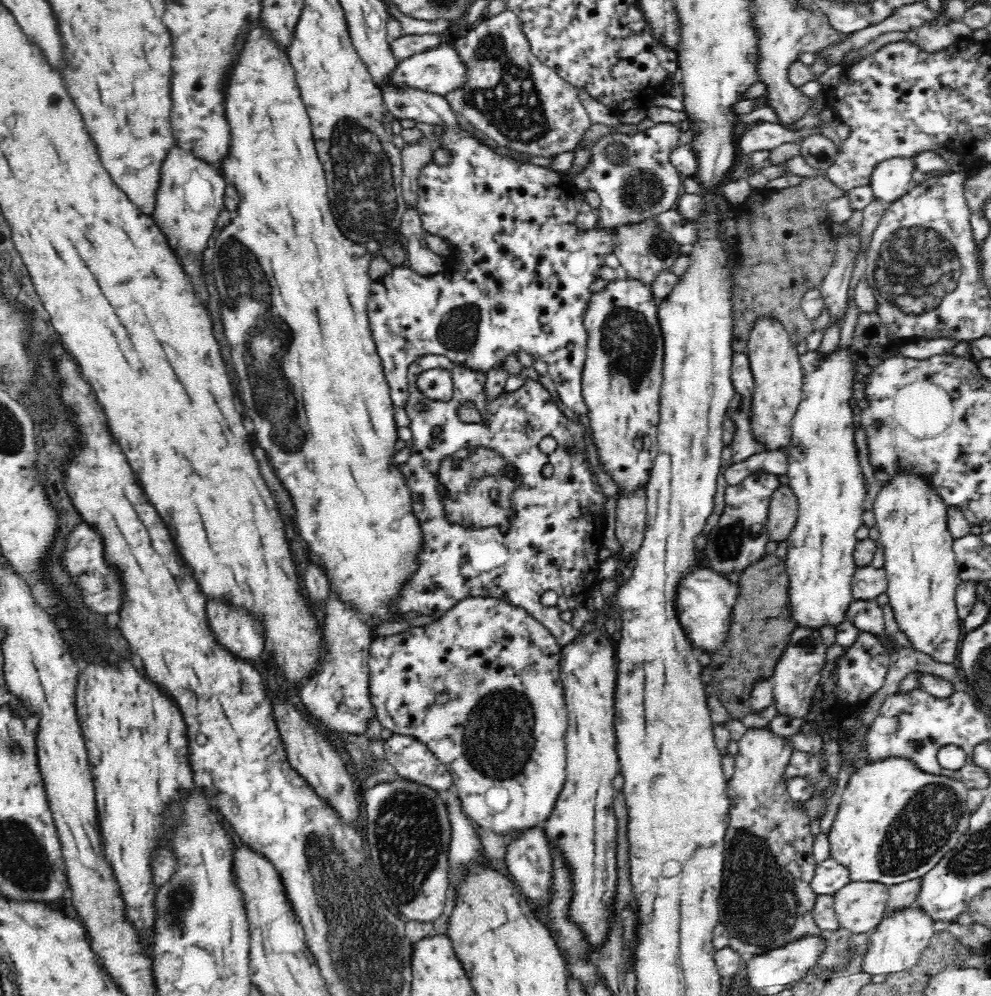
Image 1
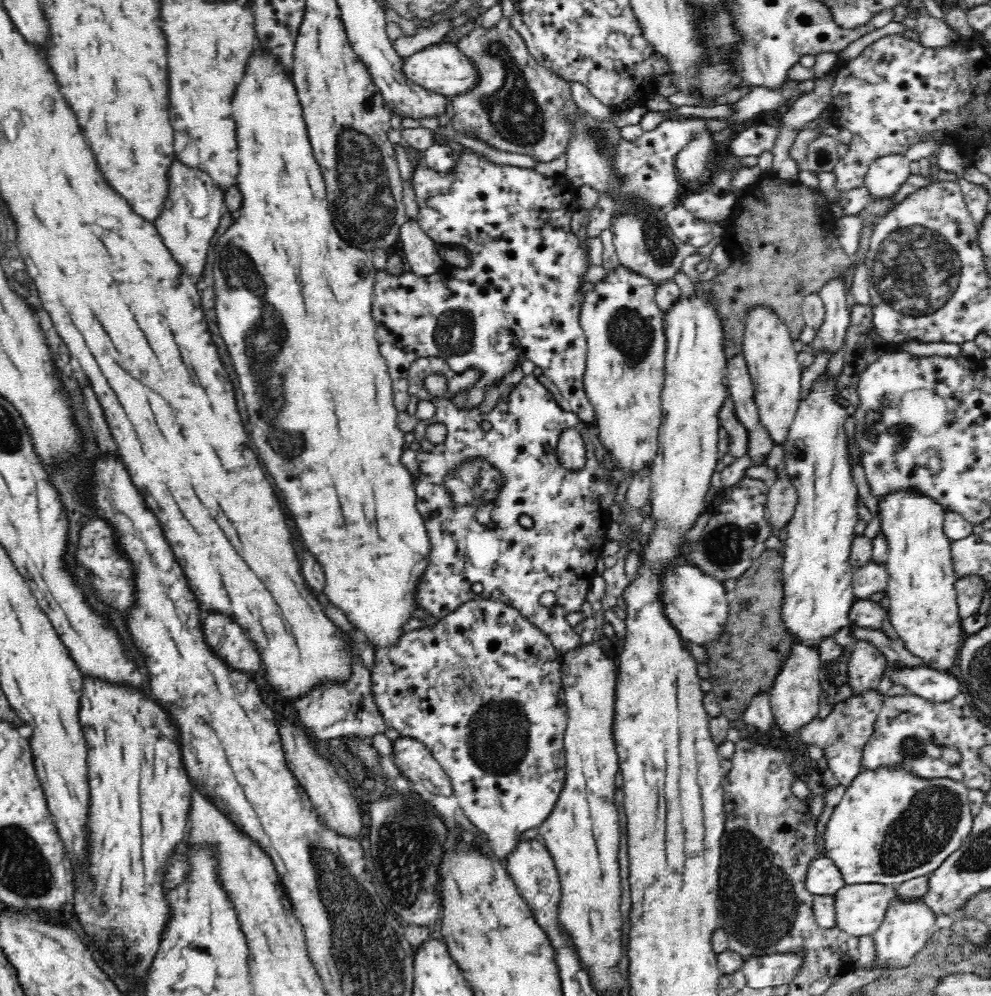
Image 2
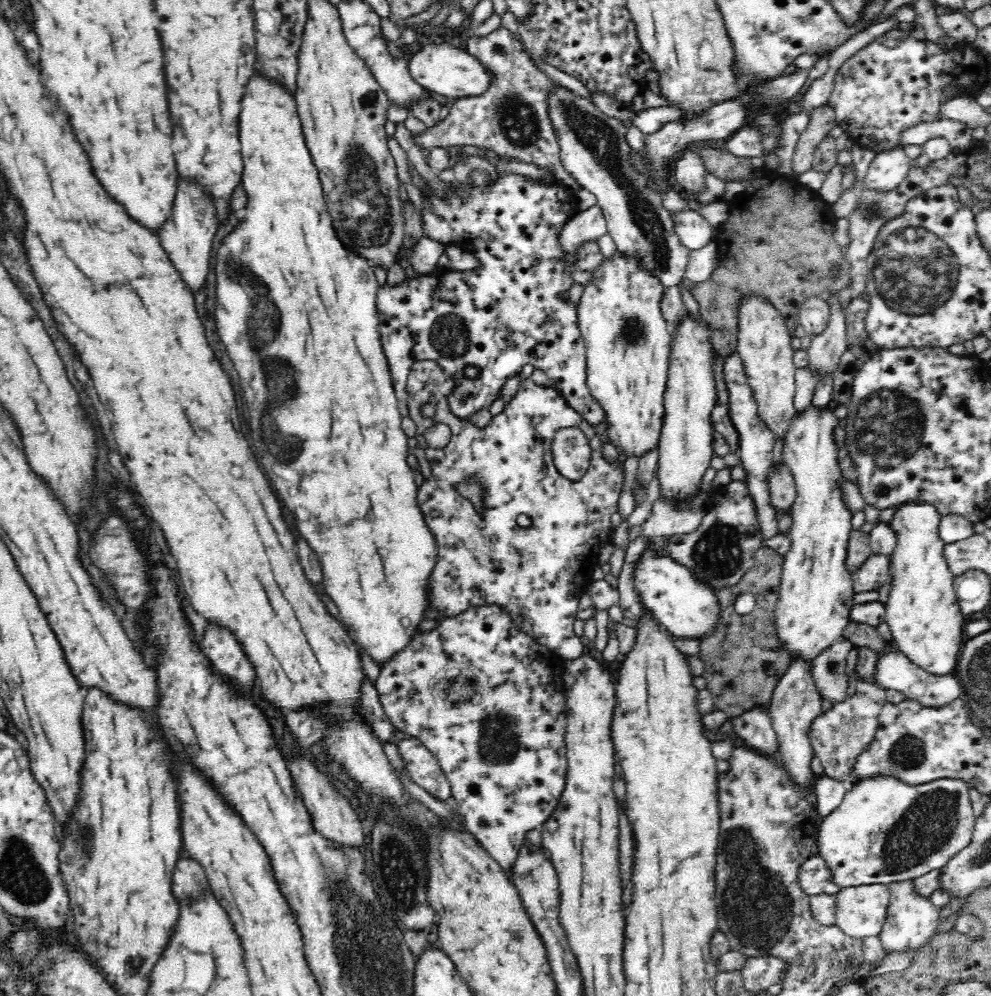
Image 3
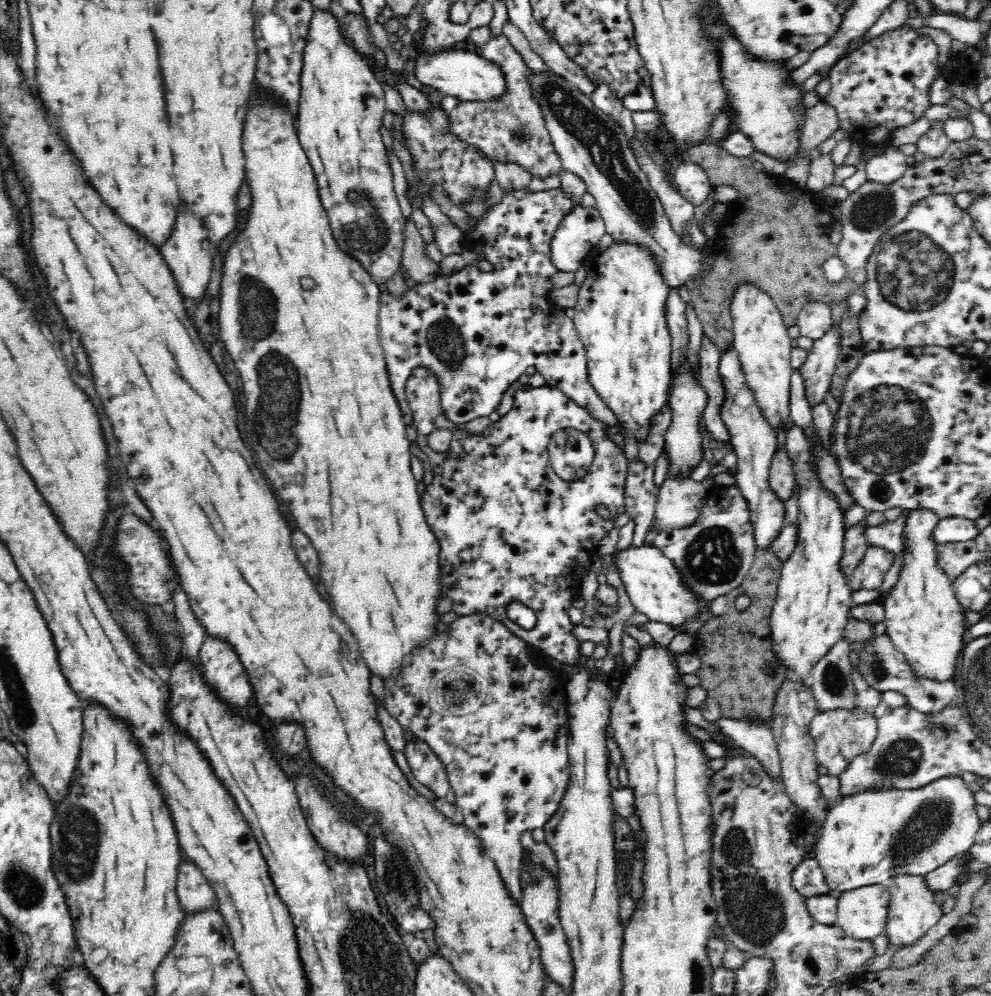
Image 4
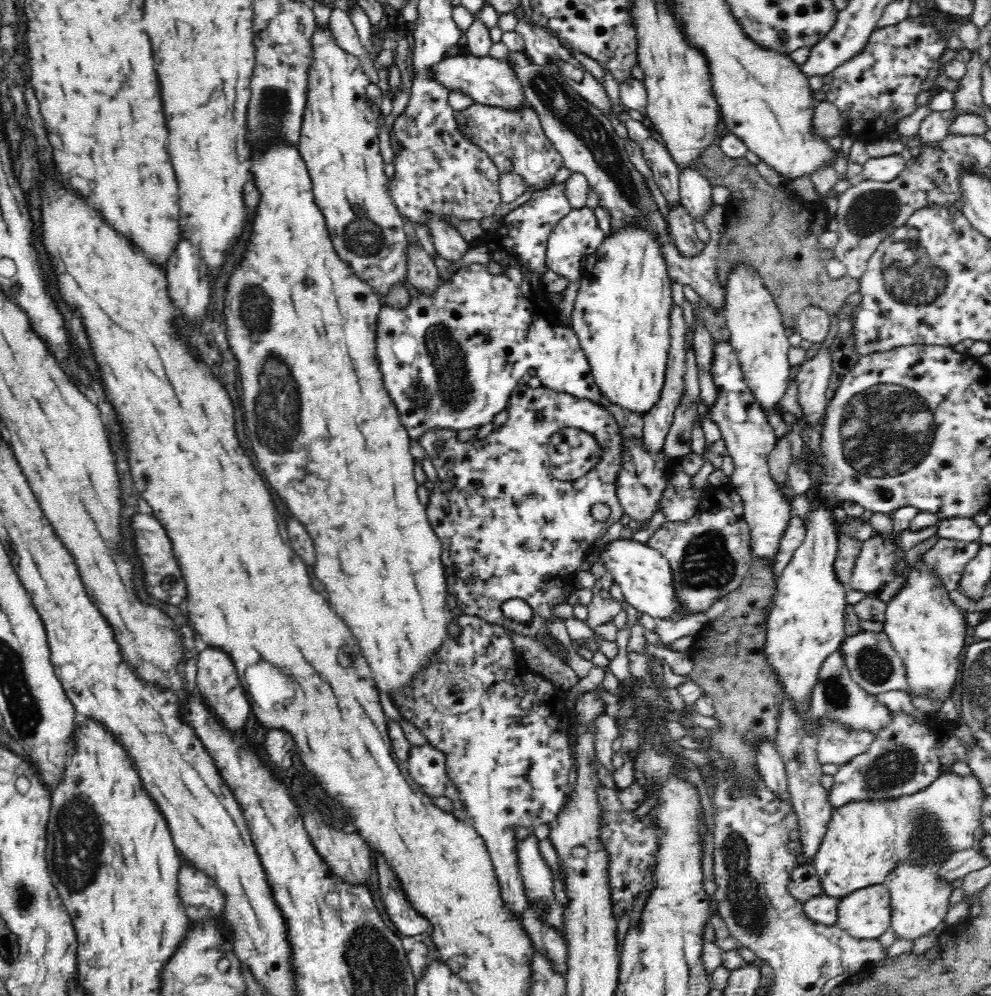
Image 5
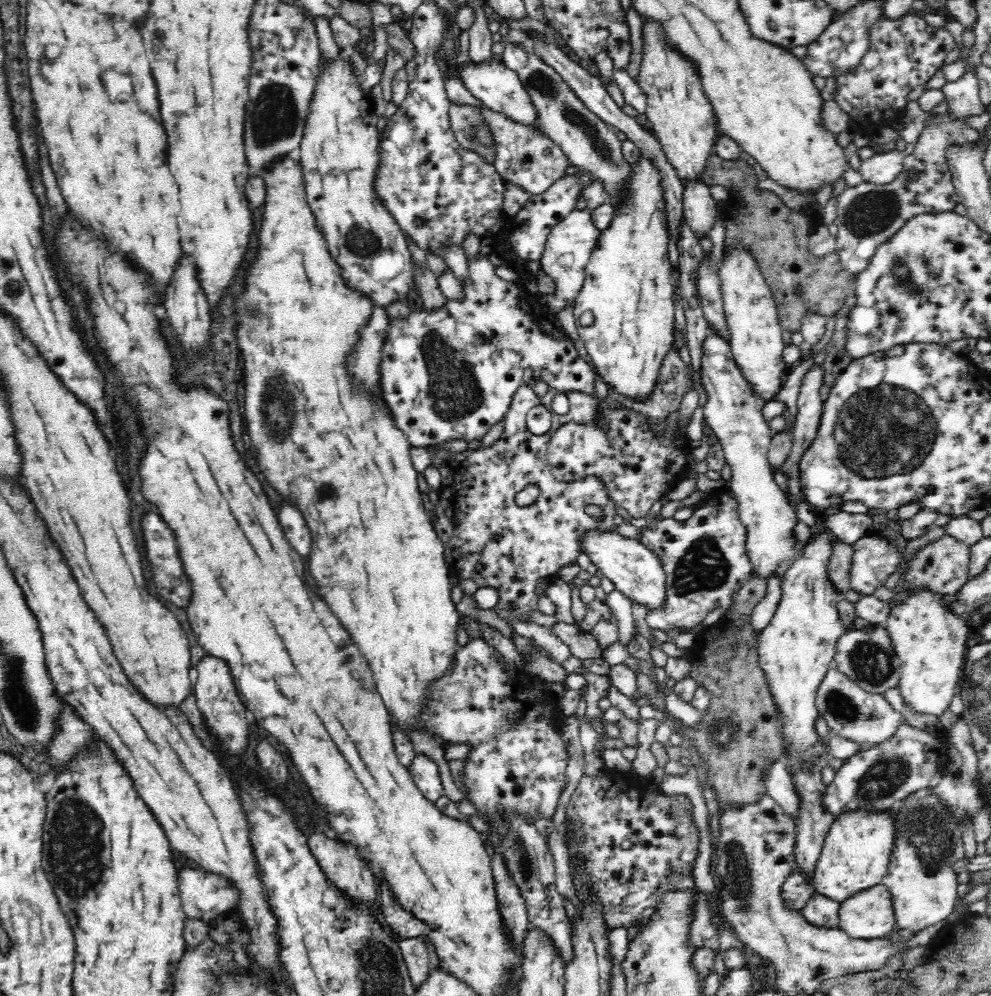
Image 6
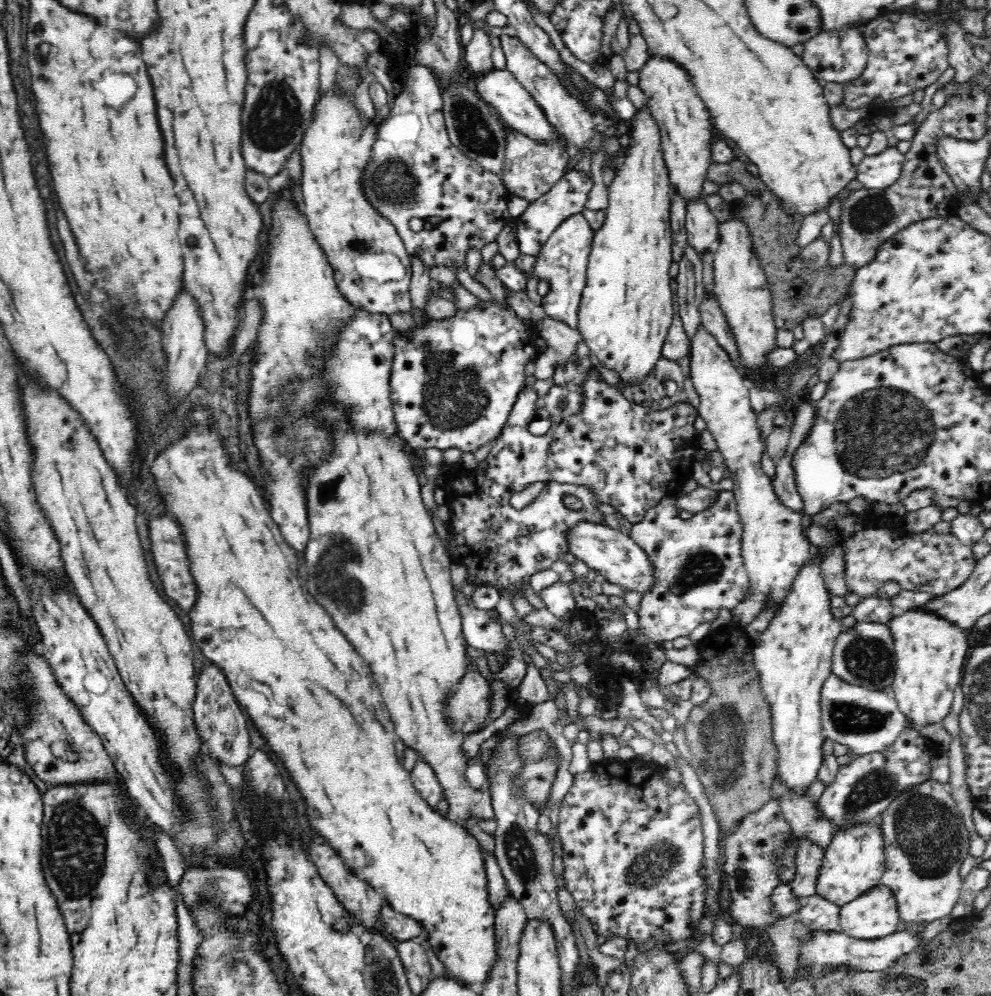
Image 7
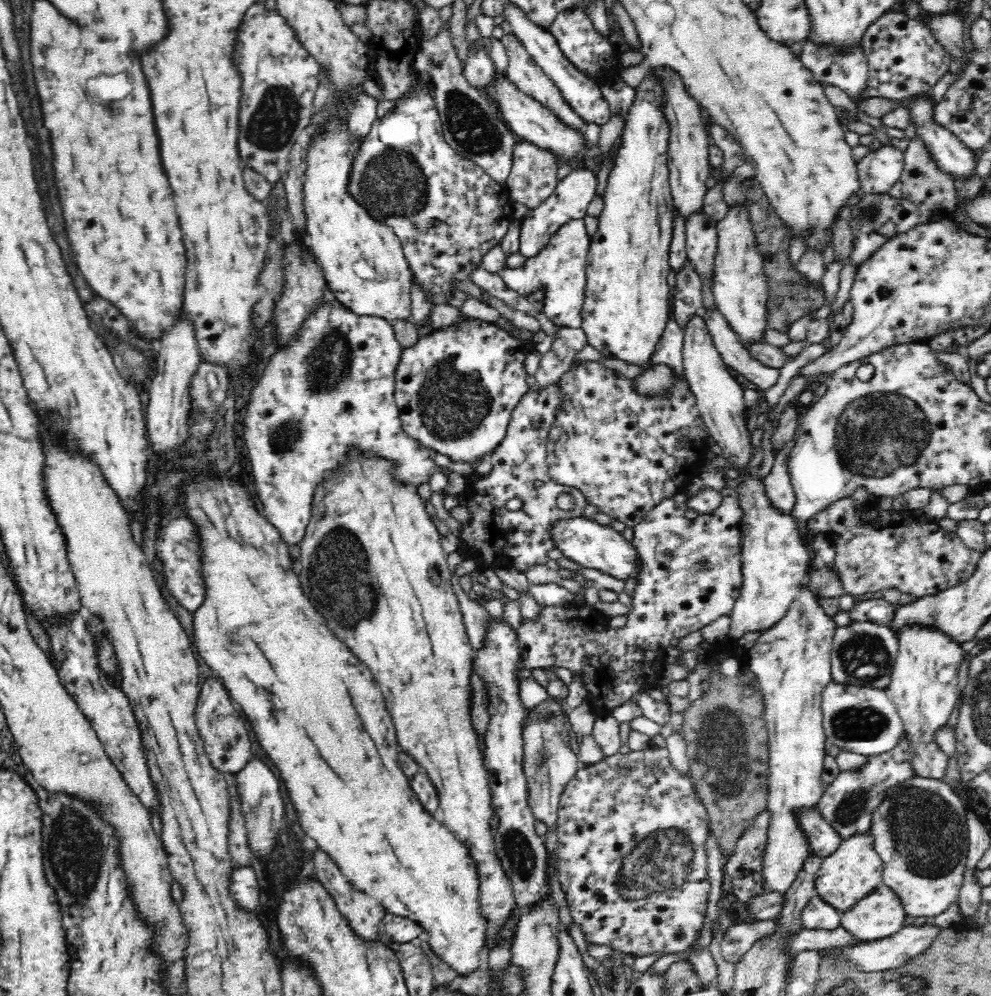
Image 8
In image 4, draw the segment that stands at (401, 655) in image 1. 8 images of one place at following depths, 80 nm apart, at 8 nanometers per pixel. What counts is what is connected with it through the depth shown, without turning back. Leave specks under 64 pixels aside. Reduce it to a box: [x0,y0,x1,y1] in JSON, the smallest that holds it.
[382,611,570,902]

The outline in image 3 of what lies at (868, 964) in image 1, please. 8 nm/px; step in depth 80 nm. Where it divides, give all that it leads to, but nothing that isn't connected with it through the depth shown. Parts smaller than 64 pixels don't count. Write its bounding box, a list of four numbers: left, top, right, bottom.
[878,880,939,955]

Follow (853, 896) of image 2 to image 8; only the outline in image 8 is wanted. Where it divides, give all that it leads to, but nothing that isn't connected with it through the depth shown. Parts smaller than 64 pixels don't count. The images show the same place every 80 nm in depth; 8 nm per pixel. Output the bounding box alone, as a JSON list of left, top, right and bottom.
[841,883,905,941]

